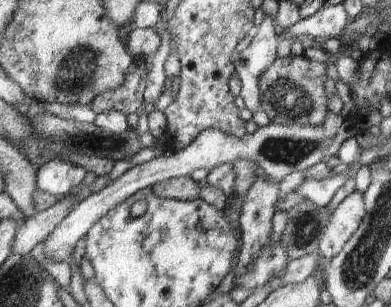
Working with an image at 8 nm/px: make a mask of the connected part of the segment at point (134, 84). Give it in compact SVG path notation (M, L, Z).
M153 57L135 59L126 73L124 84L113 91L96 96L87 106L96 116L109 110L121 112L127 116L140 111L144 102L146 79L152 67Z

